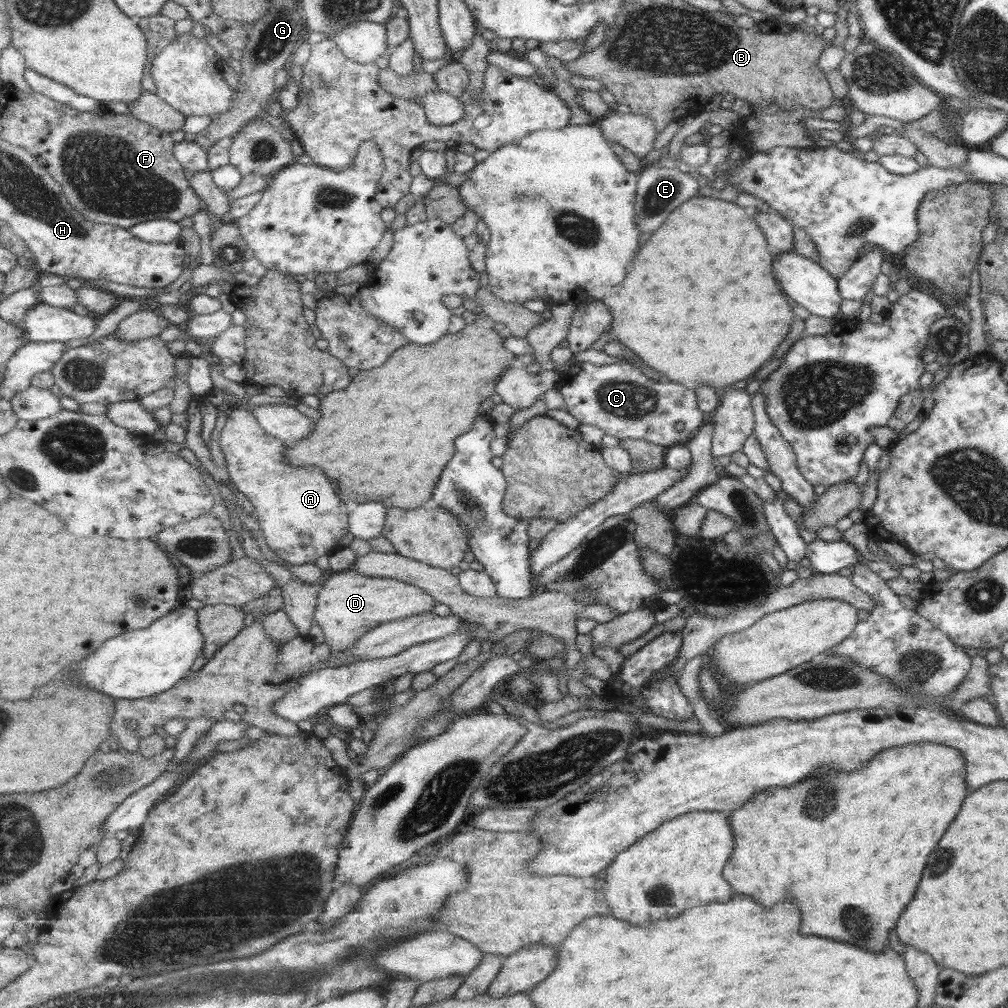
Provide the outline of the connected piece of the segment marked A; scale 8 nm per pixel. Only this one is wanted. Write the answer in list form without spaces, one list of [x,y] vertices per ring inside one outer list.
[[[247,407],[232,409],[220,445],[233,483],[256,506],[267,544],[279,558],[290,564],[315,563],[339,548],[341,538],[351,533],[350,508],[326,472],[291,464],[285,455],[290,444],[264,430]]]

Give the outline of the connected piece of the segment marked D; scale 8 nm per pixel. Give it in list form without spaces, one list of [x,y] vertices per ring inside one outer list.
[[[352,568],[346,571],[330,572],[324,588],[319,590],[319,603],[315,622],[324,630],[326,634],[325,642],[332,646],[333,652],[339,652],[339,650],[349,650],[363,636],[369,634],[371,630],[387,622],[432,613],[437,603],[437,600],[420,585],[415,585],[404,580],[401,581],[397,578],[366,576]]]

